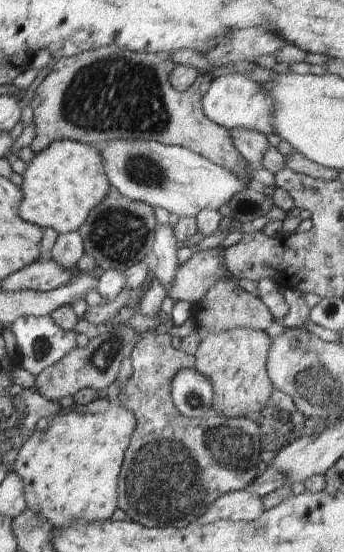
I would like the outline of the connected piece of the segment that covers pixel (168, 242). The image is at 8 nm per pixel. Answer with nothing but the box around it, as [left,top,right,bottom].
[151,223,179,291]

